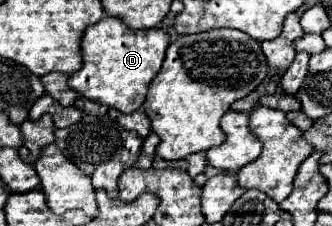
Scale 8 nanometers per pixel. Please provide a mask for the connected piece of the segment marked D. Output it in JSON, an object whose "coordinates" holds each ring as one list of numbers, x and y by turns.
{"coordinates":[[107,16,85,30,81,42,83,68,69,76,69,84,77,94,89,100,117,108,123,114,131,114,143,106,147,88,161,70,167,46,169,34,165,30,133,30,121,18]]}

